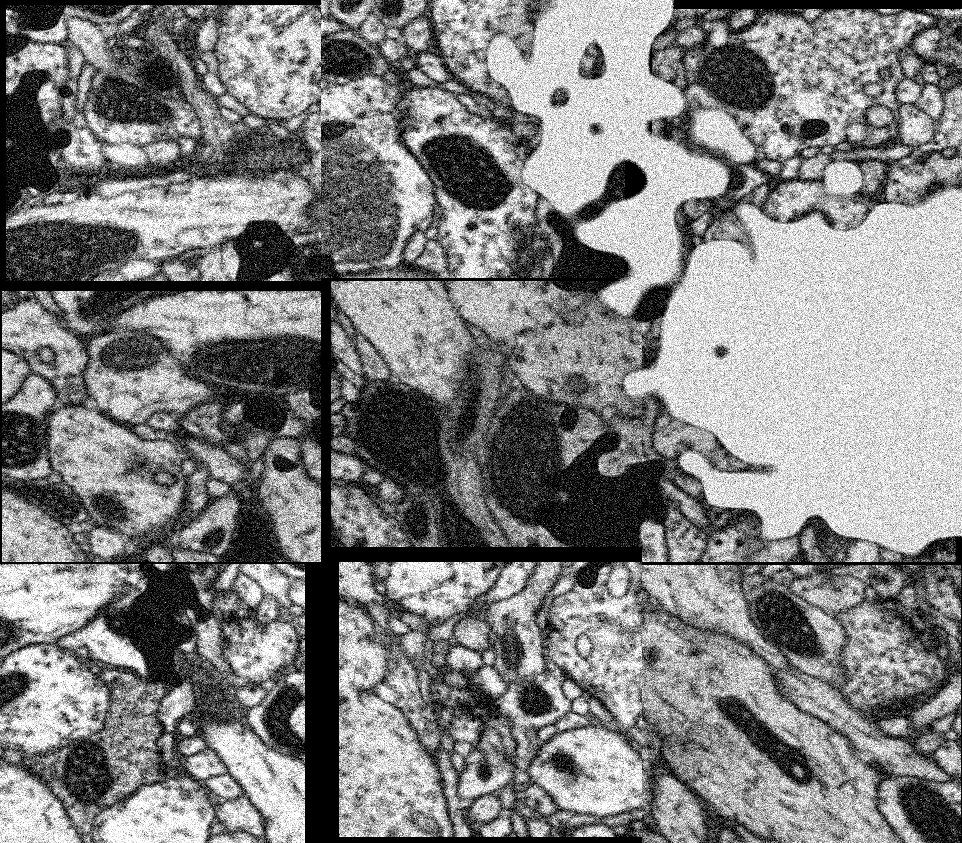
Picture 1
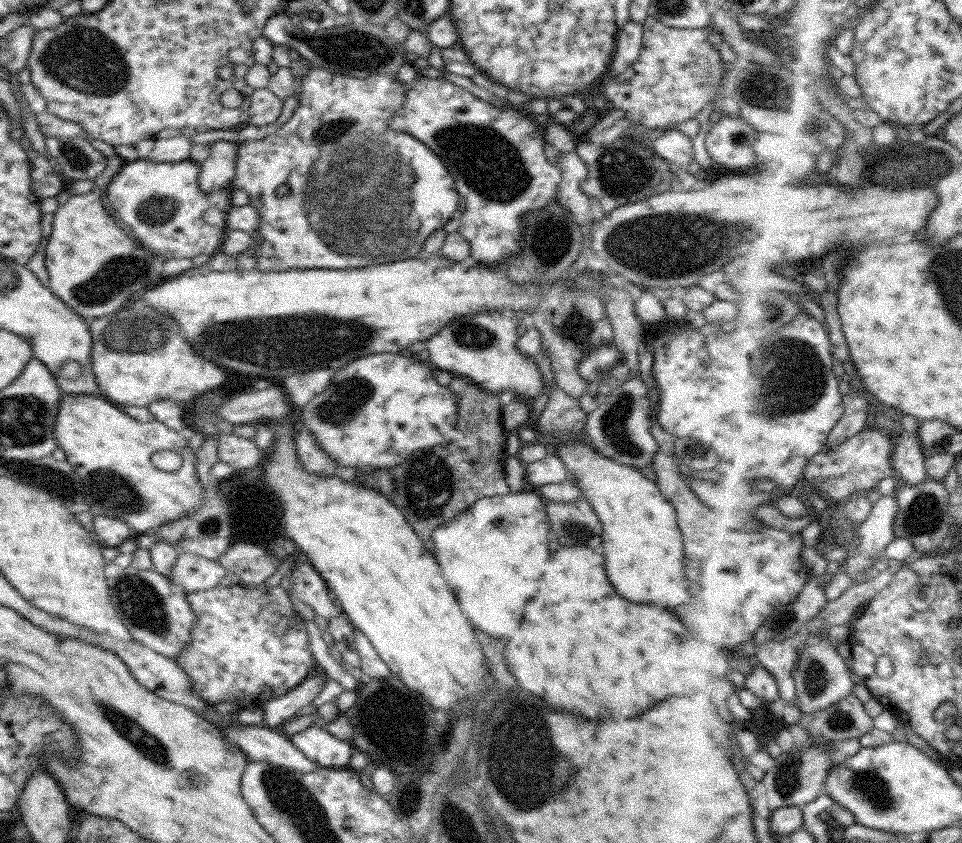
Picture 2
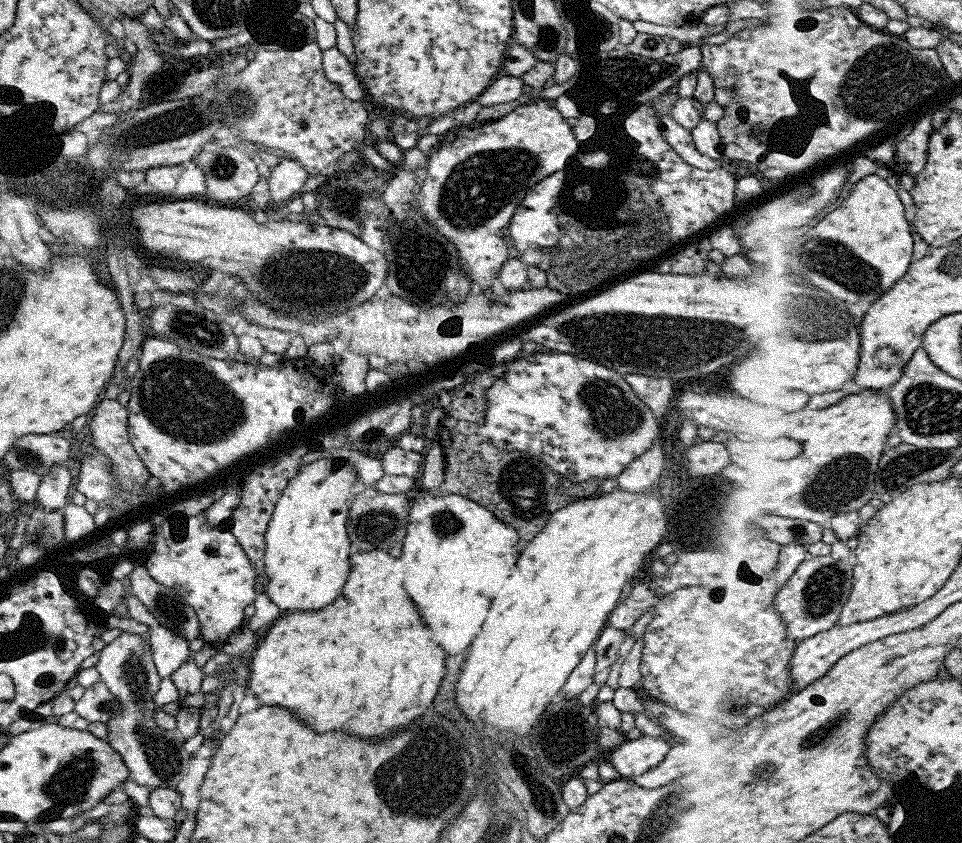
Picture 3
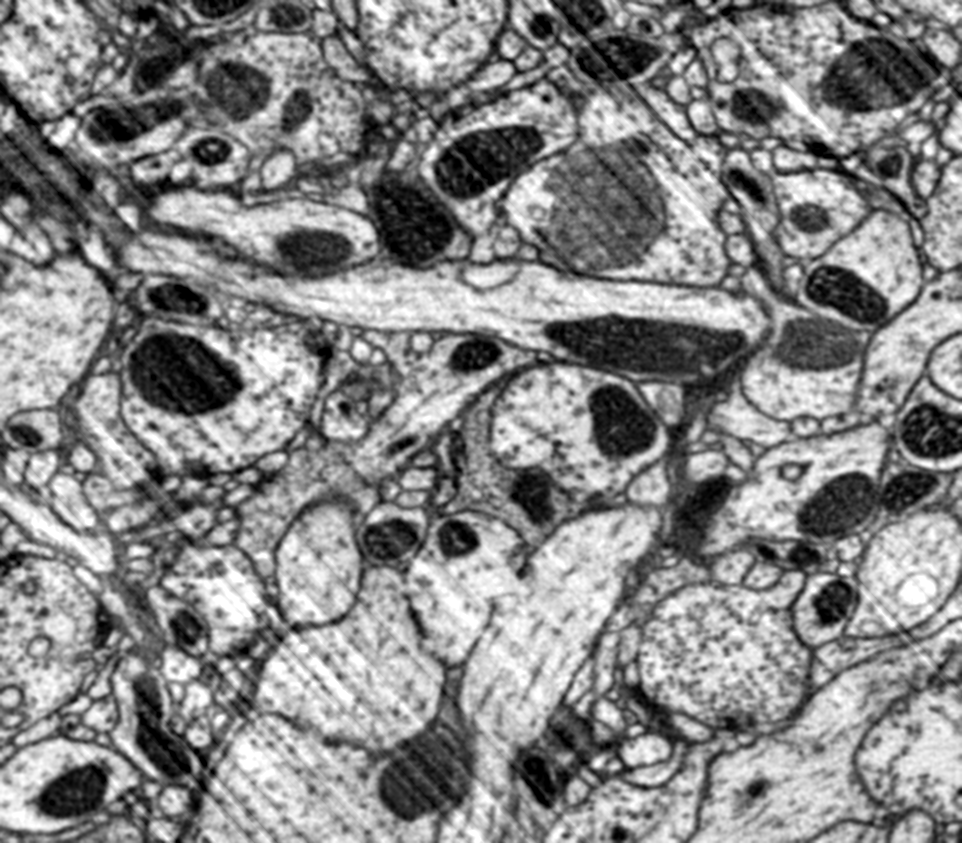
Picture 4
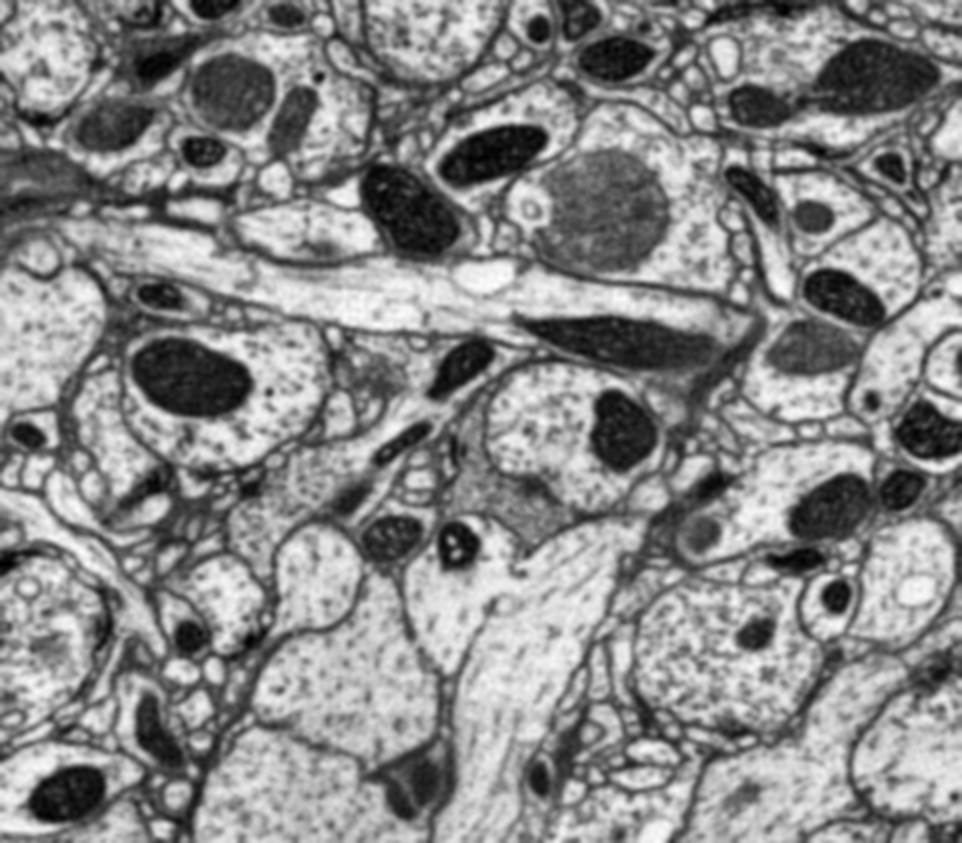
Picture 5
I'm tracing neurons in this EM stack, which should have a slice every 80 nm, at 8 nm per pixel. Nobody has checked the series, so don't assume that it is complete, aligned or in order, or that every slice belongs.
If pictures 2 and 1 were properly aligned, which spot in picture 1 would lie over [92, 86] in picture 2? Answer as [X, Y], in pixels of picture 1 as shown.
[741, 103]

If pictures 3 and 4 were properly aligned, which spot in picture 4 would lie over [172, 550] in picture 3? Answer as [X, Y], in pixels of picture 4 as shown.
[184, 562]

